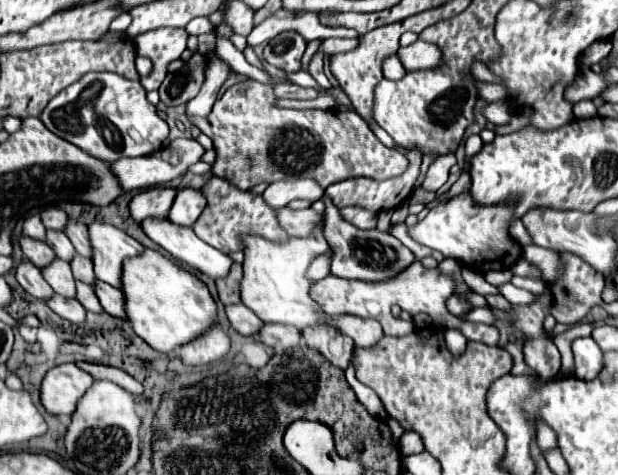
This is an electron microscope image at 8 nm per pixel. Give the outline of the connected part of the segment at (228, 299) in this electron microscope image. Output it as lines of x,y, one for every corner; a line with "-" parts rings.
233,264
227,278
217,280
217,290
219,290
219,300
225,306
231,304
239,304
241,302
241,294
239,294
239,282
243,280
243,266
241,264

